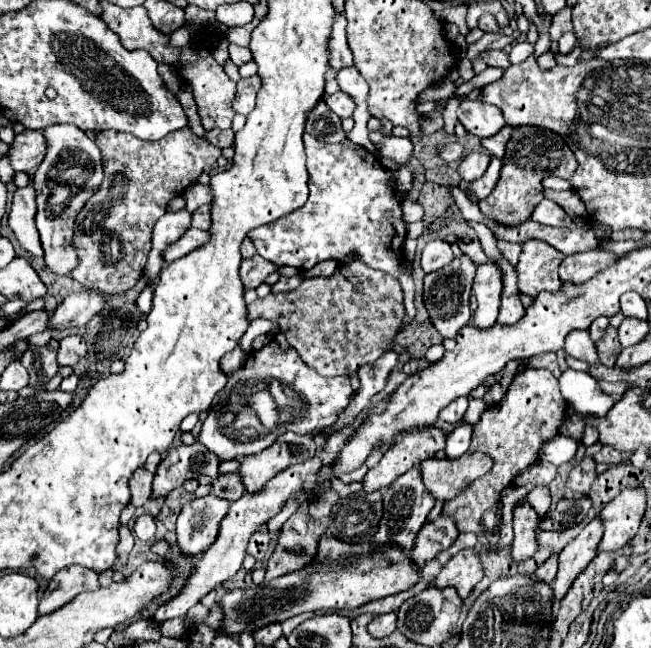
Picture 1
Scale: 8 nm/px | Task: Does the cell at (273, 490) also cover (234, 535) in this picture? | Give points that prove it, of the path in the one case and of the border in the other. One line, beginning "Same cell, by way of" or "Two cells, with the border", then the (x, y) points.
Same cell, by way of (252, 519)

